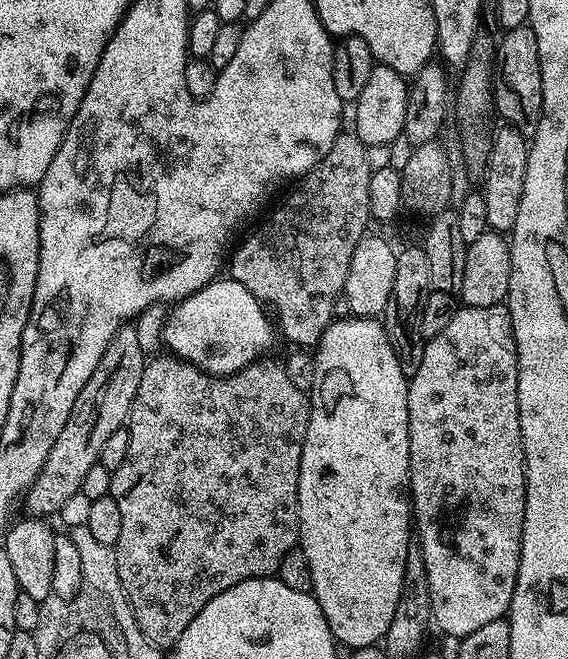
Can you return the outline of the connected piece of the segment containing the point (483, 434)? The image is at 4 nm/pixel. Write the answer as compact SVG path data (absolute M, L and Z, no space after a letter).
M504 304L494 306L457 307L454 318L446 325L446 330L434 339L427 341L422 354L422 366L418 366L418 374L408 381L408 487L410 503L414 517L414 528L424 557L426 558L426 578L430 586L430 606L435 627L441 628L444 636L466 637L486 626L486 622L505 619L512 604L514 586L518 578L520 565L520 543L522 542L522 526L524 525L524 507L526 506L526 490L524 489L524 439L520 429L518 414L518 358L516 357L516 339L512 329L512 319Z

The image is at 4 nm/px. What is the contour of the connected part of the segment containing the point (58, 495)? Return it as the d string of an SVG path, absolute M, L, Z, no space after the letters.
M125 324L115 332L101 361L91 374L90 381L79 391L78 399L70 410L66 424L62 426L58 441L54 442L47 455L44 469L39 472L38 479L26 494L31 515L38 518L57 515L63 503L80 492L87 471L92 465L99 463L103 443L114 434L114 430L127 423L145 363L146 353L138 341L136 328Z

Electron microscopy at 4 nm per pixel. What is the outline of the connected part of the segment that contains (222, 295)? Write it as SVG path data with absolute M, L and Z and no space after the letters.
M217 278L169 311L162 340L172 351L169 353L183 363L192 364L207 376L226 377L257 363L263 352L270 351L272 332L274 336L274 324L265 305L242 282Z

